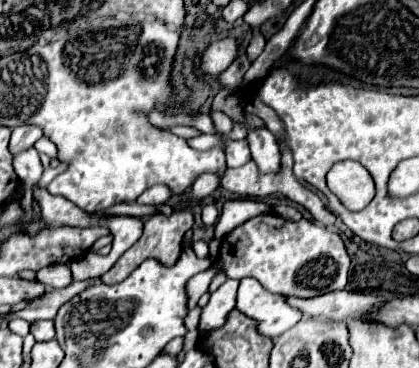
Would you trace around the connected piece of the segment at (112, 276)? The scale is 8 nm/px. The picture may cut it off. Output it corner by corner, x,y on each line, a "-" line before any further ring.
185,208
181,210
175,210
169,218
167,216
151,216
149,220
145,222
145,230
143,230
143,236
127,250
121,254
121,258
113,264
113,268
101,276
101,280
105,284
117,284
121,280
125,280
145,258
157,258
159,262
163,264
173,264
177,258
179,258
179,252
182,251
183,247
183,234
193,226
193,214

